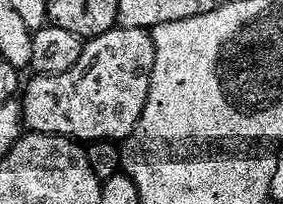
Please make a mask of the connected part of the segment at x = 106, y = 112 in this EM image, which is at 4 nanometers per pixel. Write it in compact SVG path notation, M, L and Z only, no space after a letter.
M117 28L85 41L82 56L70 72L62 72L62 76L36 74L29 82L27 79L22 90L24 126L34 134L57 134L81 144L123 143L134 132L148 103L155 59L154 40L146 30Z

